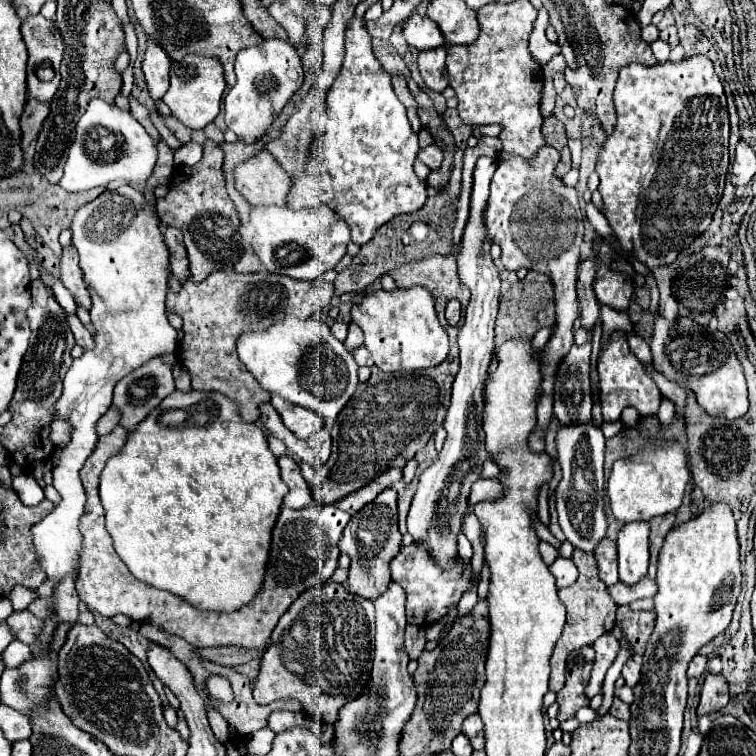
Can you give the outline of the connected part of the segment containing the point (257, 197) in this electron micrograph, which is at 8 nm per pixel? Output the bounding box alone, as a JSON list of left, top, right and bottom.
[236,153,292,205]

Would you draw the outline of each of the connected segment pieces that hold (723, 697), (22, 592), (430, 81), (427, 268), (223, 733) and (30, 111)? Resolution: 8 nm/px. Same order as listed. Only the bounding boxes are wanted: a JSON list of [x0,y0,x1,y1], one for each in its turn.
[[698,673,728,715],[8,585,36,611],[418,47,448,93],[388,257,470,321],[208,707,228,743],[20,97,50,149]]

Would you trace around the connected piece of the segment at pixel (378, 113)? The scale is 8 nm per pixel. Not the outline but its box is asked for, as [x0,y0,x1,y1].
[306,17,426,243]

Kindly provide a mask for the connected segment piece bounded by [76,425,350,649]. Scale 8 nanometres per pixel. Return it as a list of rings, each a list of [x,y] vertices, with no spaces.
[[[118,425],[116,431],[112,431],[108,437],[98,439],[94,451],[90,453],[92,457],[88,457],[84,467],[80,469],[80,479],[86,489],[86,505],[80,517],[84,551],[80,557],[80,577],[76,581],[80,599],[90,609],[98,611],[104,617],[122,613],[132,621],[158,623],[164,627],[164,631],[186,639],[194,647],[220,647],[220,645],[240,645],[240,647],[258,647],[258,649],[268,647],[270,633],[274,631],[282,613],[286,613],[286,609],[296,601],[296,597],[304,593],[308,587],[324,583],[332,577],[334,569],[338,567],[340,533],[344,531],[344,525],[348,523],[350,515],[334,505],[322,507],[316,503],[310,503],[308,507],[298,511],[282,509],[272,533],[272,549],[270,549],[266,581],[262,591],[256,595],[256,599],[232,613],[200,611],[168,591],[160,591],[150,587],[148,583],[138,581],[134,575],[130,575],[128,567],[120,561],[118,553],[112,547],[112,539],[104,527],[104,509],[98,495],[98,481],[102,469],[106,467],[106,461],[112,455],[116,455],[124,447],[124,443],[126,443],[126,431]]]

